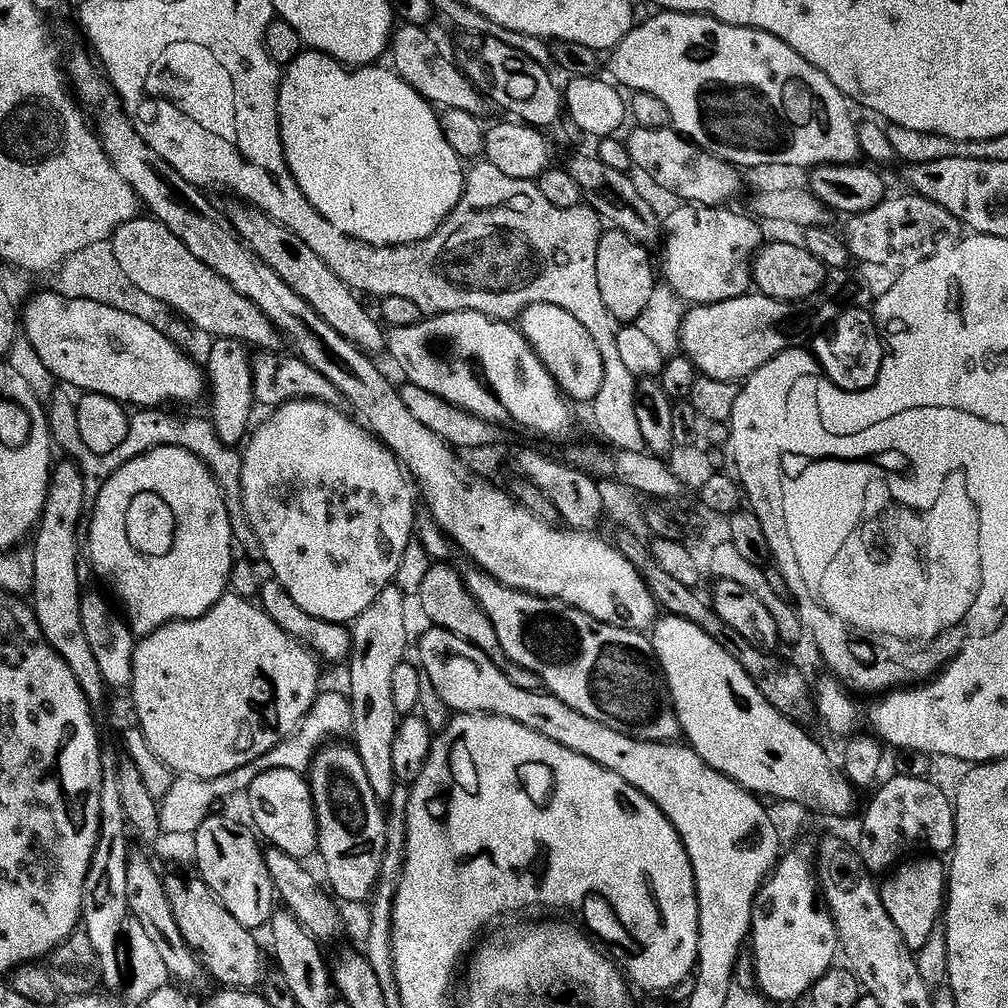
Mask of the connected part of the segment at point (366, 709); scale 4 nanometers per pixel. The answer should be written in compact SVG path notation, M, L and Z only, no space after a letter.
M396 586L383 588L378 598L374 598L374 602L370 602L370 606L366 606L366 610L362 610L362 614L358 614L350 624L352 646L346 661L346 695L352 720L350 736L353 736L352 745L362 760L374 796L382 806L387 805L396 783L392 770L392 741L400 715L394 708L393 688L390 682L394 666L398 666L400 661L405 659L404 651L410 645L403 618L405 597L405 593L400 593Z

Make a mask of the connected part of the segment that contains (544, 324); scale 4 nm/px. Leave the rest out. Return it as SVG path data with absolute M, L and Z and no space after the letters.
M538 302L526 306L518 317L518 327L534 354L546 366L561 392L569 401L590 402L602 386L602 354L594 346L594 338L574 314L566 314L562 306Z

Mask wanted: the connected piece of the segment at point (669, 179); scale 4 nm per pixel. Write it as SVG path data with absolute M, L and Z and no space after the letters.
M633 127L631 131L624 138L631 165L644 172L656 185L680 196L679 199L719 207L742 187L741 173L733 165L688 141L674 128Z

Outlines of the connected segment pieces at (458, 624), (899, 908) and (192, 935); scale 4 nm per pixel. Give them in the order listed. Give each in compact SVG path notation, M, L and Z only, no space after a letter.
M432 562L429 568L420 576L420 585L414 591L414 596L421 600L423 613L426 614L429 625L445 628L462 638L466 638L483 652L496 654L500 652L498 634L494 634L494 626L490 618L480 608L480 603L473 598L470 590L464 585L463 575L455 572L448 562Z
M922 856L912 858L901 863L894 871L891 871L881 883L881 896L886 912L891 921L898 927L903 941L908 948L917 950L930 934L934 923L939 921L943 899L946 895L946 866L945 863L934 856Z
M199 875L172 876L164 880L164 889L170 898L170 910L174 910L174 922L182 930L182 938L190 950L200 960L200 965L207 970L217 985L229 988L252 990L263 981L266 965L260 953L260 944L256 941L257 933L251 928L242 926L222 902L206 886Z

